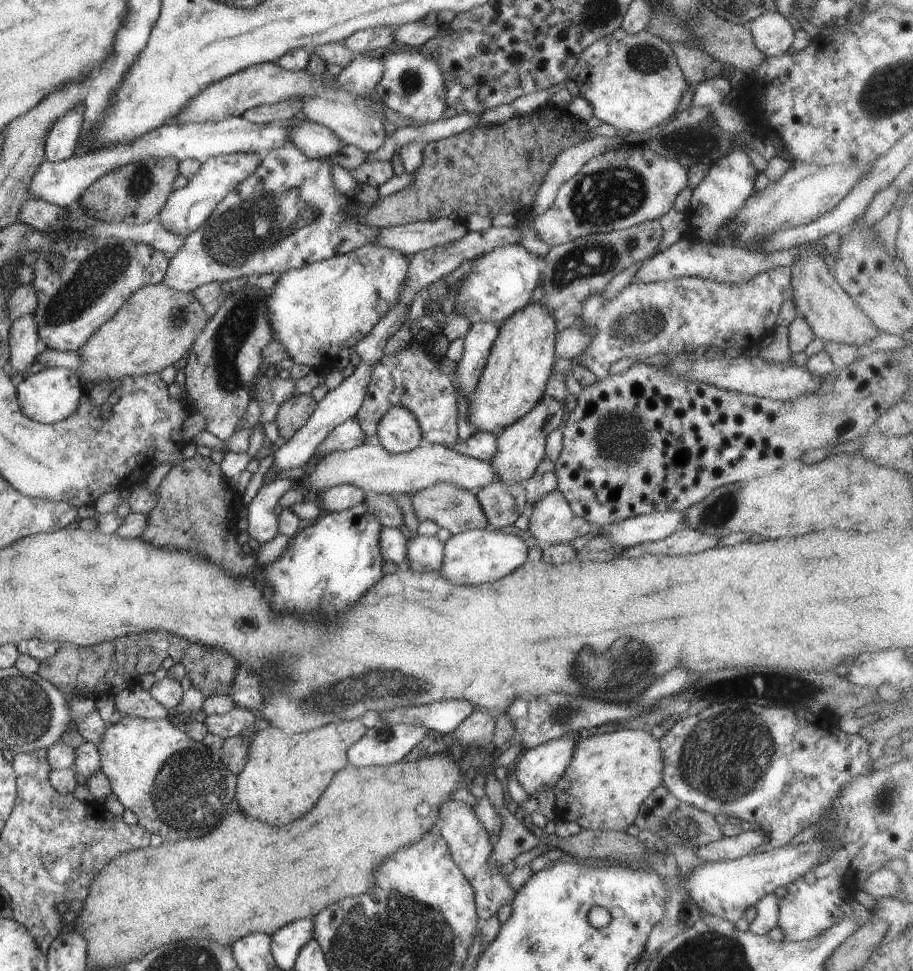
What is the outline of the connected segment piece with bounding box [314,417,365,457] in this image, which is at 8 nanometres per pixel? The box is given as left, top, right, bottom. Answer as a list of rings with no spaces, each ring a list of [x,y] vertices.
[[[356,417],[348,418],[341,424],[338,424],[319,444],[316,448],[316,455],[318,454],[329,454],[335,451],[344,451],[357,444],[361,444],[365,441],[365,434],[359,426]]]

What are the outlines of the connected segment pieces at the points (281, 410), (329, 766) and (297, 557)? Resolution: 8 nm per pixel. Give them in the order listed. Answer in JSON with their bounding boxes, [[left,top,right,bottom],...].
[[273,394,316,440],[236,719,365,826],[265,502,381,616]]

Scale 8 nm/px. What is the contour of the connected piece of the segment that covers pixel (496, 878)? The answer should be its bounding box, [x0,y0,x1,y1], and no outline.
[435,800,516,922]

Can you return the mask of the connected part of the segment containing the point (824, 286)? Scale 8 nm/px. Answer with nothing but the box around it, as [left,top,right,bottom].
[791,245,883,350]

